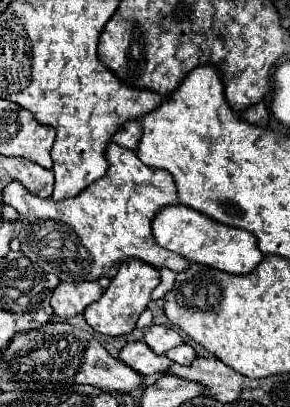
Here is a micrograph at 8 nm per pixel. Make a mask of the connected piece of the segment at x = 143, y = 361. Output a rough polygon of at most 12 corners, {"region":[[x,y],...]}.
{"region":[[142,341],[126,343],[118,359],[140,375],[166,371],[172,361]]}

